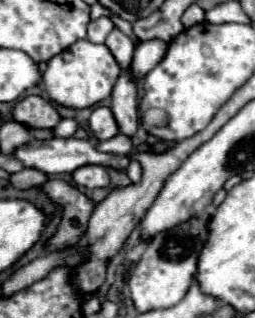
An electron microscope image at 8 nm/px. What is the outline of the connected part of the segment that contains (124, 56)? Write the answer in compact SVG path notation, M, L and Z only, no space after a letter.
M113 29L105 41L105 45L109 47L109 51L113 53L113 57L117 59L121 69L127 69L131 65L133 59L133 51L135 51L135 41L131 37L127 37L125 33L121 33L119 29Z

